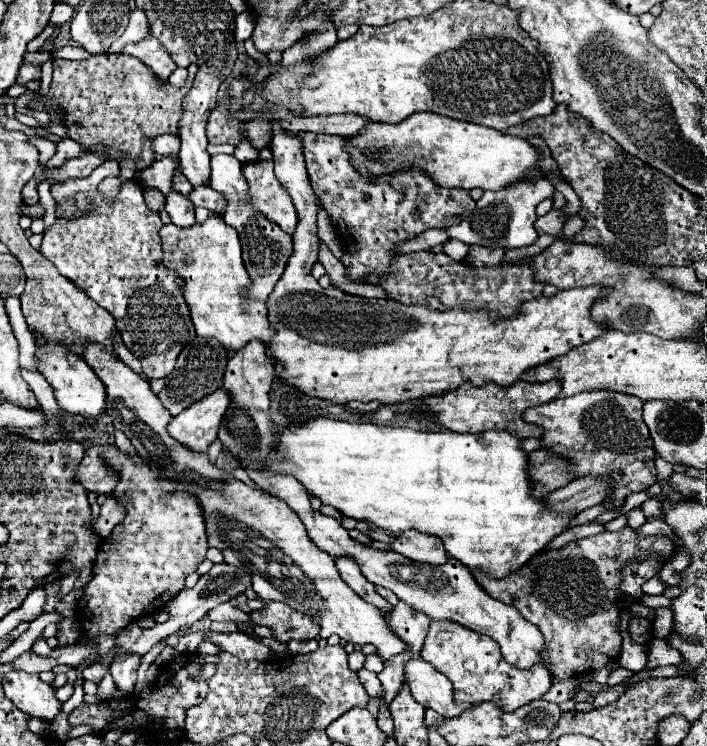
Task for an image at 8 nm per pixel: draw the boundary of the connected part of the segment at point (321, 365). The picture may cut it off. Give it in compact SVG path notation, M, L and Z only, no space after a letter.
M276 128L270 148L278 182L296 206L298 228L294 232L294 254L268 296L270 326L276 334L270 338L270 348L266 350L282 366L280 380L298 392L332 404L352 400L396 404L456 390L460 378L474 386L490 380L510 386L520 380L522 372L550 362L606 332L606 326L594 324L590 318L594 300L610 292L600 286L572 288L552 298L540 296L522 304L514 318L500 322L492 322L488 312L464 308L438 312L384 298L368 300L350 296L332 286L322 288L311 274L320 246L316 236L318 198L304 166L302 140Z

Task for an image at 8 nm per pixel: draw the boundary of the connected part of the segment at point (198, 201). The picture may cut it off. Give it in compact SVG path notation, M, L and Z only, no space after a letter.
M202 186L202 188L194 188L188 196L196 206L204 206L212 212L224 212L226 210L226 200L222 194L218 194L216 190L212 190L210 186Z

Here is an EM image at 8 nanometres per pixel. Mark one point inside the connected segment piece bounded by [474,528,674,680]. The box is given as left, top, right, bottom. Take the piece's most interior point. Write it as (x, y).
(569, 594)

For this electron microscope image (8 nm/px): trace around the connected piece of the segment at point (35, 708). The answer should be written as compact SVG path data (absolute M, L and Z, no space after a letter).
M10 670L2 680L6 698L10 698L18 710L30 718L52 722L62 712L62 702L56 698L54 688L38 678L38 674L26 674Z

